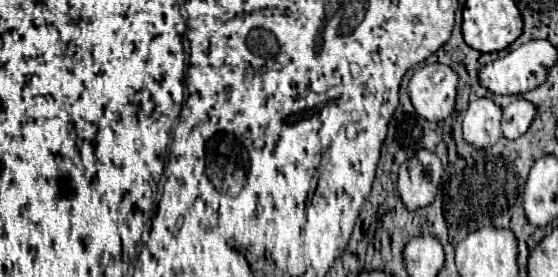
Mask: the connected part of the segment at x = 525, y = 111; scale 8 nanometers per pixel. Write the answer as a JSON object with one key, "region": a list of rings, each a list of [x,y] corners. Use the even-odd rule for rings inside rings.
{"region":[[[516,98],[508,106],[502,108],[502,136],[508,140],[520,138],[534,118],[534,106],[524,100]]]}

